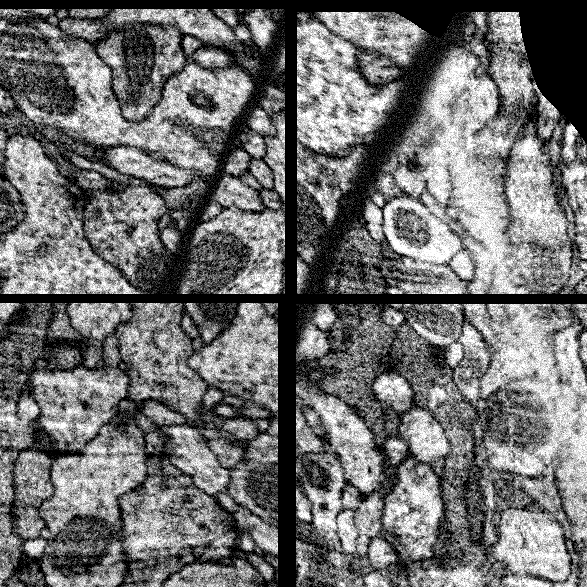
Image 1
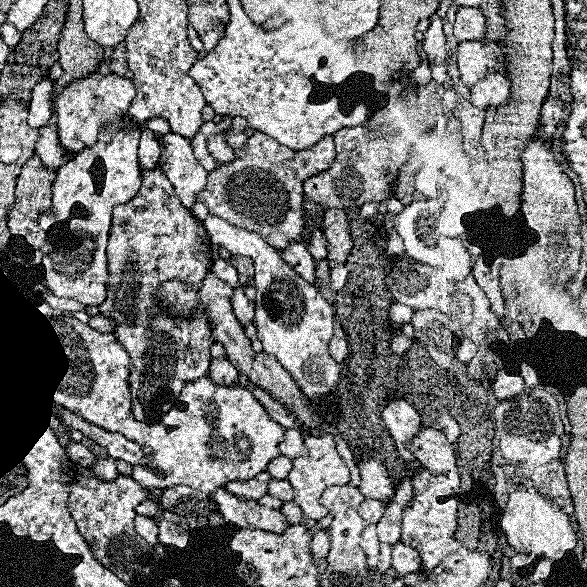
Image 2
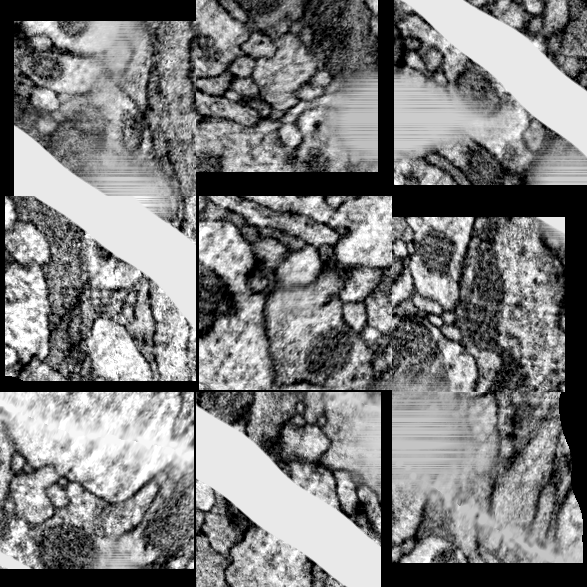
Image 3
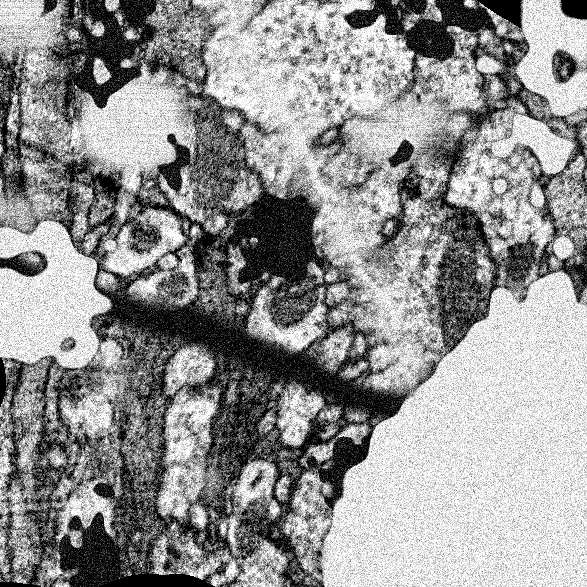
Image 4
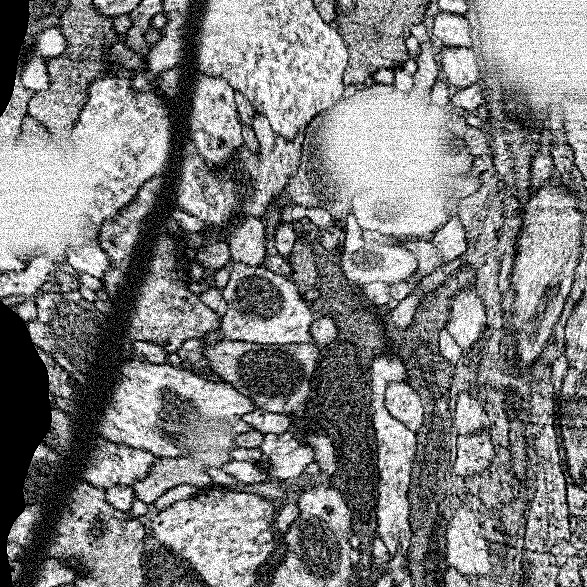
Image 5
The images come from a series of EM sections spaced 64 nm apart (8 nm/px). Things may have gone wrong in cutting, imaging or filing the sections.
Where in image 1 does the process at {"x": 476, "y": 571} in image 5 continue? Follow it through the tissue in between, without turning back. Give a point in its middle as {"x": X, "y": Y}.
{"x": 531, "y": 542}

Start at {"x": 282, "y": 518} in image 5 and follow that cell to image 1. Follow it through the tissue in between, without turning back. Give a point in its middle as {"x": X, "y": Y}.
{"x": 303, "y": 506}

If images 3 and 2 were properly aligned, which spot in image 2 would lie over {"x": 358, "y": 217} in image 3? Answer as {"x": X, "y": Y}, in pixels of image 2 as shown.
{"x": 156, "y": 435}

